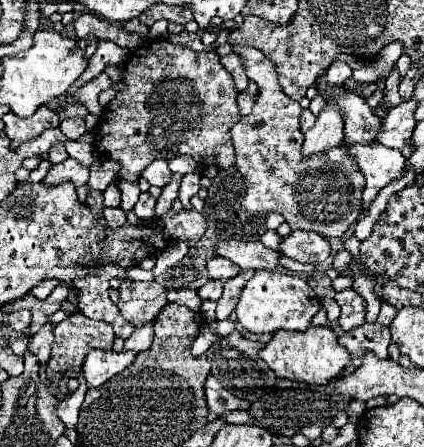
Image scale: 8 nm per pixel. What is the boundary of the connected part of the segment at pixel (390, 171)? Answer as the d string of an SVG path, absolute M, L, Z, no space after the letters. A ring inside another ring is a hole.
M342 142L342 146L348 150L348 154L358 164L358 170L366 178L362 206L364 206L364 212L368 212L368 206L374 200L374 196L386 184L390 184L392 180L402 176L404 166L406 166L406 158L398 150L386 148L378 142L372 142L372 144L354 144L354 142L346 144L346 142Z

